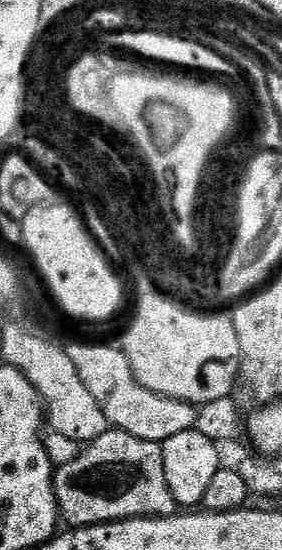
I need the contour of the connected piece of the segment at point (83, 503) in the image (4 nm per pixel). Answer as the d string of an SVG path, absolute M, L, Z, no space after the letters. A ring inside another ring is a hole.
M112 428L88 443L76 458L56 467L53 472L53 487L61 518L69 521L68 525L73 528L99 526L124 518L167 518L179 510L175 496L171 496L171 488L167 488L167 472L163 469L161 443L139 440L127 432Z

